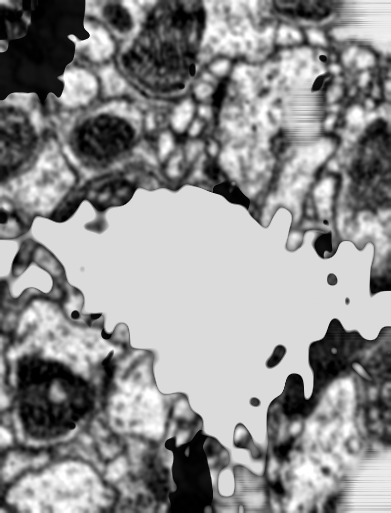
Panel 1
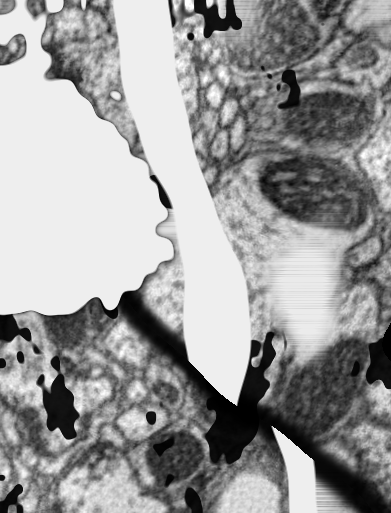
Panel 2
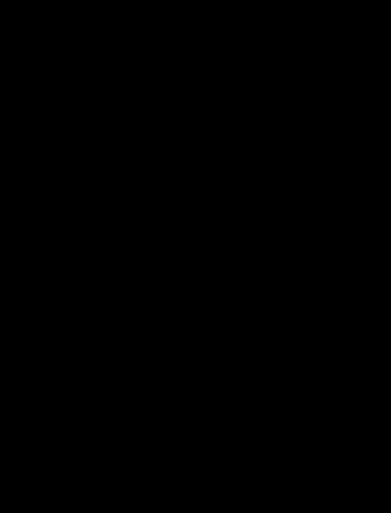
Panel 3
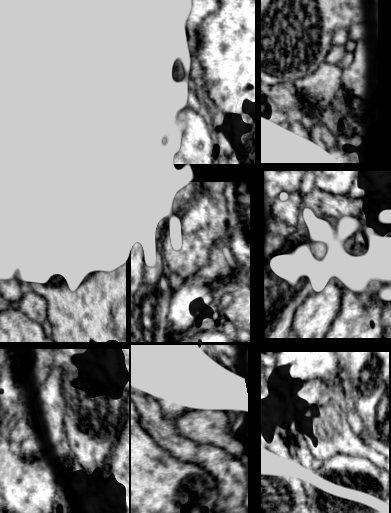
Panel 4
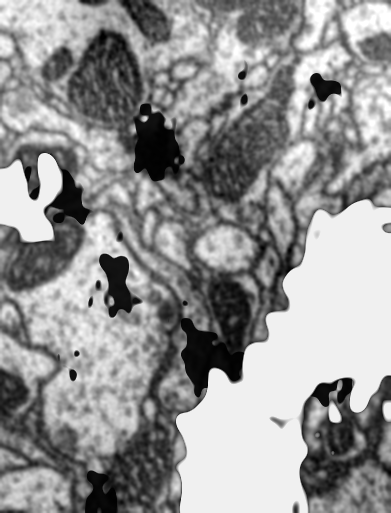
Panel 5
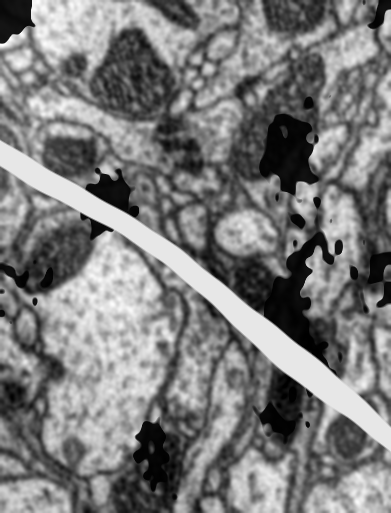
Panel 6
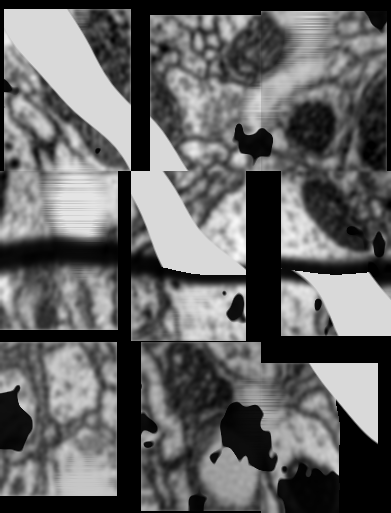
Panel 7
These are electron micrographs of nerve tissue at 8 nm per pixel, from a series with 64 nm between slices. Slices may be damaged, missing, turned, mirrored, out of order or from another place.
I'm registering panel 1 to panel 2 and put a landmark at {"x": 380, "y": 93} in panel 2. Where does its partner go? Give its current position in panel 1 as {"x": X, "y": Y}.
{"x": 63, "y": 114}

